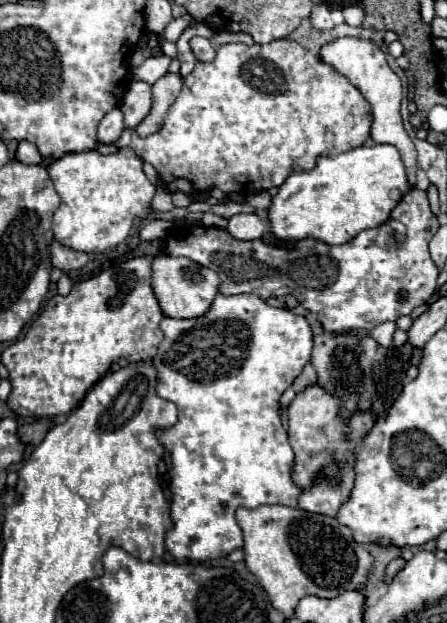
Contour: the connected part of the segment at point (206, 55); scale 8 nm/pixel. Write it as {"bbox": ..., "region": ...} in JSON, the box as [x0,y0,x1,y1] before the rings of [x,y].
{"bbox":[190,37,216,61],"region":[[[192,37],[190,47],[192,47],[192,53],[198,61],[214,61],[214,57],[216,57],[216,51],[214,51],[212,43],[204,37]]]}

